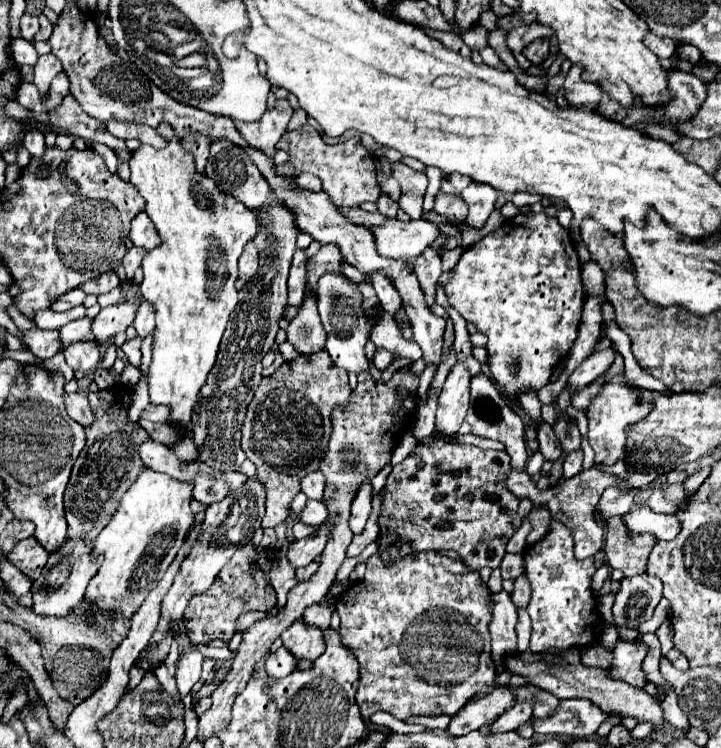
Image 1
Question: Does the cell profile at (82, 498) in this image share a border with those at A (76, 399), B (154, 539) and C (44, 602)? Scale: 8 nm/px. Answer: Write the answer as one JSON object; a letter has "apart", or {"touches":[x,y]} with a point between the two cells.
{"A":{"touches":[91,410]},"B":{"touches":[117,508]},"C":{"touches":[81,541]}}

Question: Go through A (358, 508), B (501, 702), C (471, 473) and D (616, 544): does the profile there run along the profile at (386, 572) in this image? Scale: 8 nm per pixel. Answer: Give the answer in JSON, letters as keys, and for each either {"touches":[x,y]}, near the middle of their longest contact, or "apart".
{"A":"apart","B":{"touches":[460,709]},"C":{"touches":[406,555]},"D":"apart"}

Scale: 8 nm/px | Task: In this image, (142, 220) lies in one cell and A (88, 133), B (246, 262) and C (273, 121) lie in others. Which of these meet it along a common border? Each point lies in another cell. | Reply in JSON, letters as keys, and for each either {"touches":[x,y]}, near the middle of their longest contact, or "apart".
{"A":"apart","B":"apart","C":"apart"}

